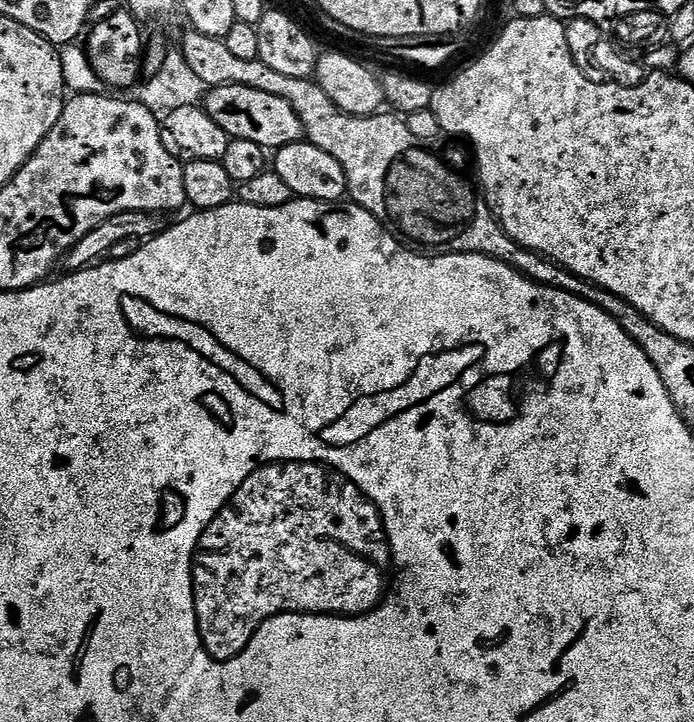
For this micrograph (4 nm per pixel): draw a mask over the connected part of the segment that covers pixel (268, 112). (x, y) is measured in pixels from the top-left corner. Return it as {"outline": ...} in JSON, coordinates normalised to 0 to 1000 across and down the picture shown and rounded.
{"outline":[[[341,116],[300,122],[297,130],[300,134],[291,139],[297,158],[303,158],[303,163],[308,163],[308,169],[314,169],[333,193],[372,197],[372,202],[399,208],[432,197],[438,188],[435,169],[412,136],[399,136],[396,130],[383,130],[383,125]]]}

